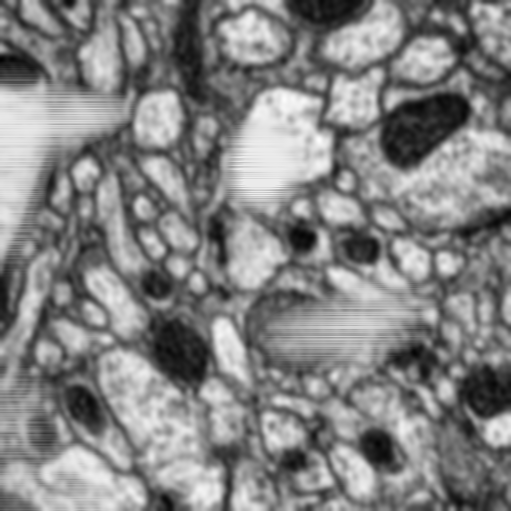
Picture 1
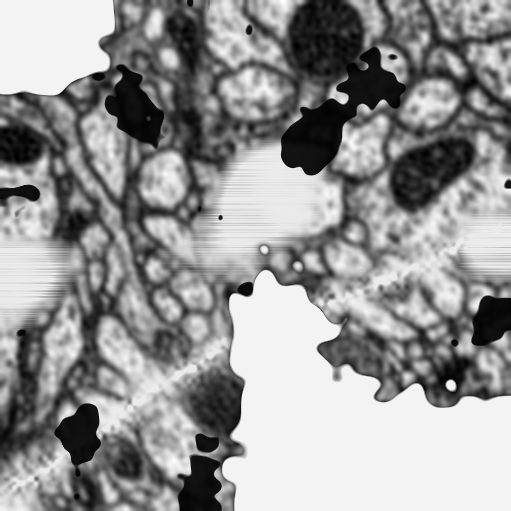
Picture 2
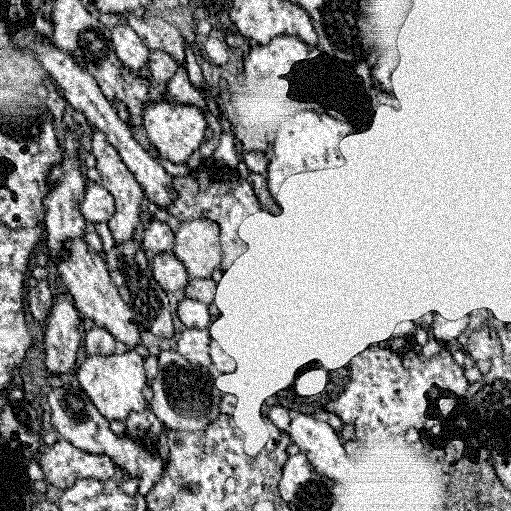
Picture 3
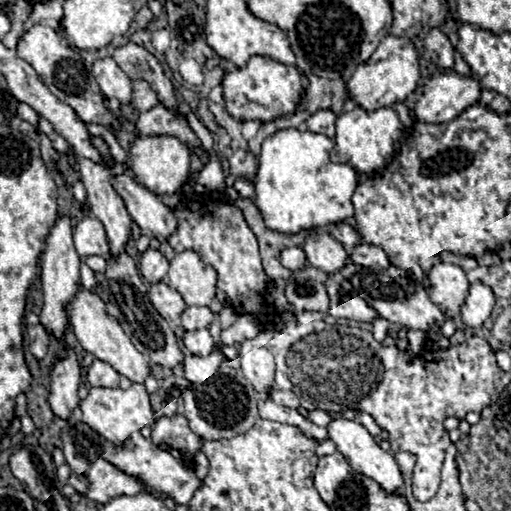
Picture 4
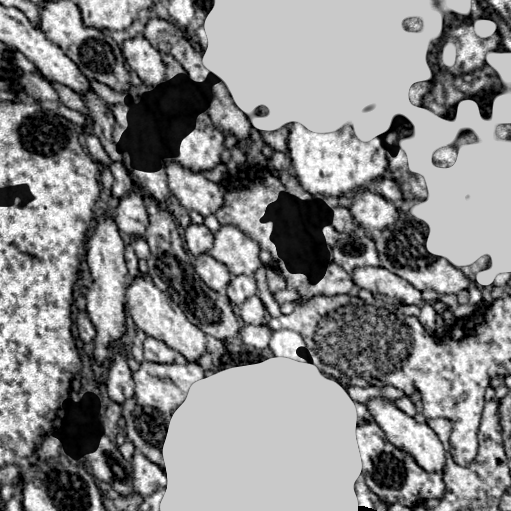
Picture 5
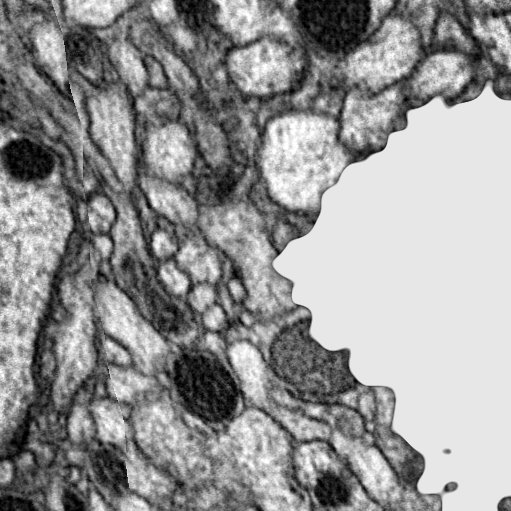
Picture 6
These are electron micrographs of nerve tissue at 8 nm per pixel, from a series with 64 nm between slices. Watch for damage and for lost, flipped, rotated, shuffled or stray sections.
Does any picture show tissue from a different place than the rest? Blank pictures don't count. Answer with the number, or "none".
none

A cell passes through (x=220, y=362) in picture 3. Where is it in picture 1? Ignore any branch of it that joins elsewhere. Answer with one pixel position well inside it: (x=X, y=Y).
(x=233, y=364)

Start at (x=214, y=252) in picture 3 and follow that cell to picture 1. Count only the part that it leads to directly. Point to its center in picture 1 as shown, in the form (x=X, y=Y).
(x=182, y=239)

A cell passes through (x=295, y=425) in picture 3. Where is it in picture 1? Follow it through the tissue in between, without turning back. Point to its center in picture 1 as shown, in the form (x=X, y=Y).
(x=361, y=481)

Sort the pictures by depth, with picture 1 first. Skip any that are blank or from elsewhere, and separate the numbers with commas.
1, 2, 6, 5, 4, 3

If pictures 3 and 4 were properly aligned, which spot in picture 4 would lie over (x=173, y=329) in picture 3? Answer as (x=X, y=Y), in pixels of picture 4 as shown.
(x=175, y=354)

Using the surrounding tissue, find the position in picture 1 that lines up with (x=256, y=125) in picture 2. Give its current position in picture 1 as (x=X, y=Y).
(x=254, y=68)

